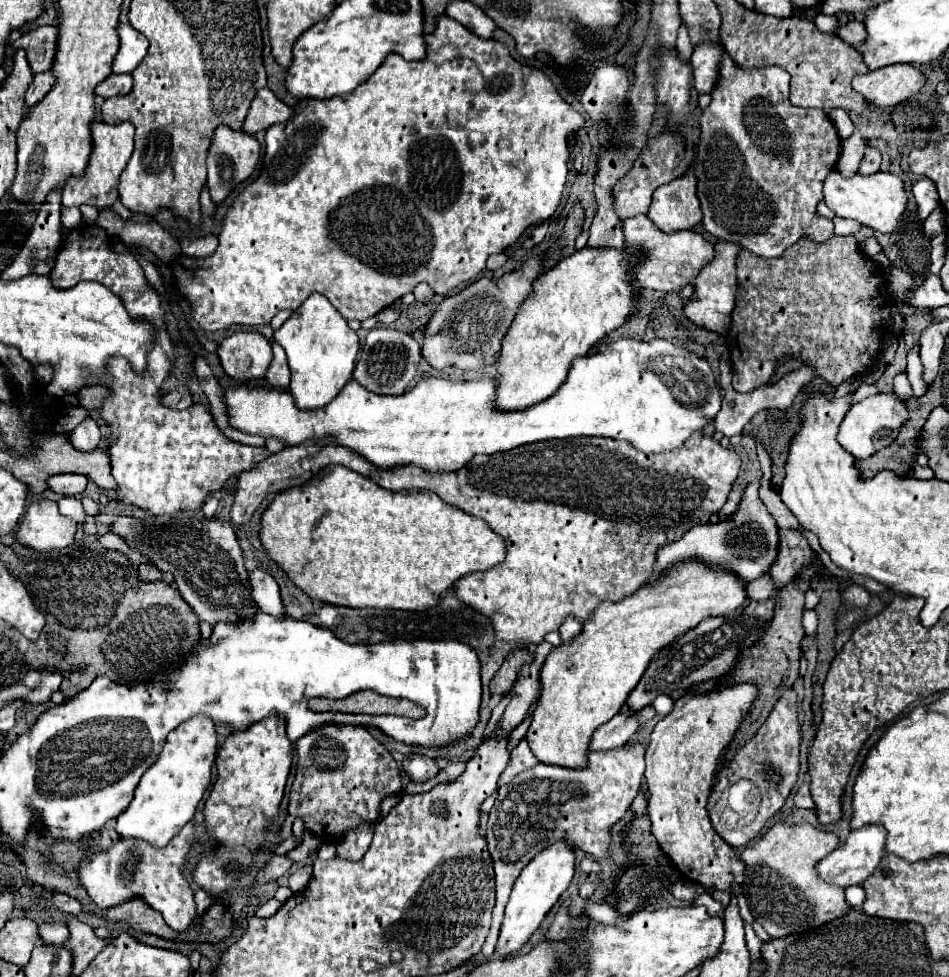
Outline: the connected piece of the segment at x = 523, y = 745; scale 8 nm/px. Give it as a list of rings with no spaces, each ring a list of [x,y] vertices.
[[[522,739],[514,749],[512,749],[512,755],[510,755],[510,763],[506,767],[506,771],[502,773],[500,777],[500,785],[506,785],[510,783],[518,773],[530,769],[530,767],[536,767],[540,761],[532,755],[530,747],[528,747],[528,741]]]

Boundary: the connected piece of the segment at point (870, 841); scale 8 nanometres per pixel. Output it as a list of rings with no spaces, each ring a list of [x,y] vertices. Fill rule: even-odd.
[[[870,825],[870,827],[862,827],[858,831],[852,831],[848,835],[848,839],[838,845],[830,855],[826,855],[822,861],[818,861],[818,877],[824,883],[834,883],[842,889],[850,887],[850,885],[862,885],[862,881],[866,877],[872,875],[872,871],[878,867],[882,855],[884,855],[884,843],[886,843],[886,831],[880,825]]]

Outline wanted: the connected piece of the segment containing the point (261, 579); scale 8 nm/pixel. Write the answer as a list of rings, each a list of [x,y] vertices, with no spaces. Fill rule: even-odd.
[[[252,569],[250,583],[252,583],[252,597],[258,603],[260,611],[264,611],[276,619],[288,617],[282,595],[280,595],[280,587],[272,575],[268,575],[260,569]]]

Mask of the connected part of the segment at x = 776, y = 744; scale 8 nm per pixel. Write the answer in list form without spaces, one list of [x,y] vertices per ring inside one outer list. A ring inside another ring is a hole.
[[[786,691],[780,697],[780,701],[774,705],[774,709],[770,711],[770,715],[764,721],[764,725],[758,729],[758,733],[734,755],[734,759],[730,761],[730,765],[726,765],[726,767],[722,767],[718,771],[718,783],[712,789],[712,795],[710,795],[710,801],[708,801],[706,809],[710,813],[714,831],[728,845],[732,845],[736,849],[748,845],[760,833],[760,829],[764,827],[764,823],[784,805],[790,789],[794,787],[794,783],[798,779],[798,767],[800,767],[800,763],[798,763],[798,751],[800,751],[800,741],[802,741],[802,733],[800,733],[800,725],[798,725],[798,695],[796,695],[796,691]],[[740,779],[750,779],[760,789],[760,795],[762,795],[760,811],[756,815],[754,823],[750,823],[746,827],[740,827],[740,829],[726,829],[726,827],[722,827],[720,815],[714,809],[714,805],[720,799],[722,791],[728,789],[732,783],[736,783]]]

